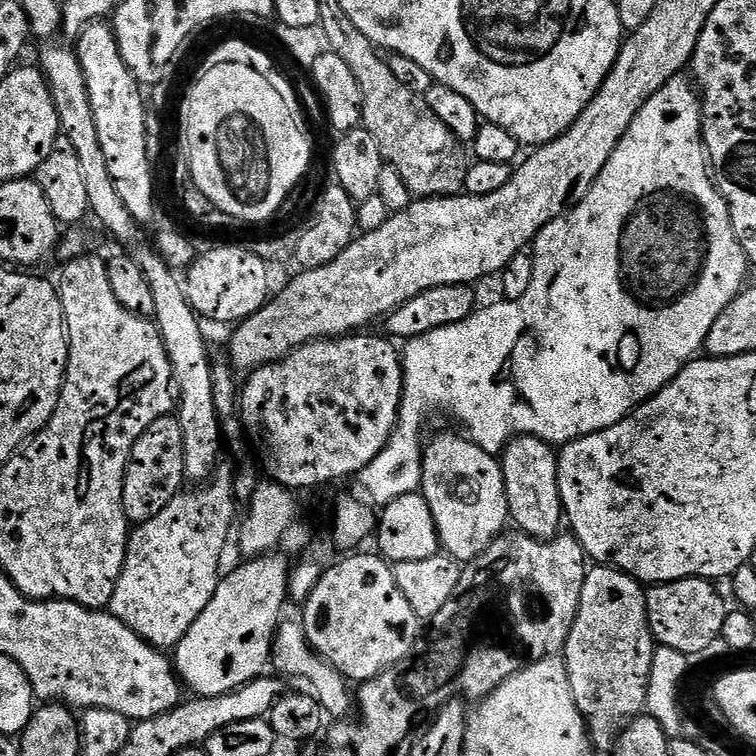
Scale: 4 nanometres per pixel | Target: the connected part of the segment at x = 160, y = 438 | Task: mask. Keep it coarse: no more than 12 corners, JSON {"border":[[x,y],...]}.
{"border":[[163,416],[134,442],[124,517],[139,526],[185,487],[184,427]]}

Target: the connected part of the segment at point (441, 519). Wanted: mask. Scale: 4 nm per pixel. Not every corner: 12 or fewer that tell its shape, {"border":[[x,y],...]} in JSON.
{"border":[[431,441],[422,495],[441,549],[478,559],[510,520],[501,461]]}

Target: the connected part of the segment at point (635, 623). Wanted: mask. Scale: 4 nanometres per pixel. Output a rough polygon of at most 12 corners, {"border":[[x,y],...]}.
{"border":[[584,577],[562,659],[593,749],[645,711],[658,645],[640,581]]}

